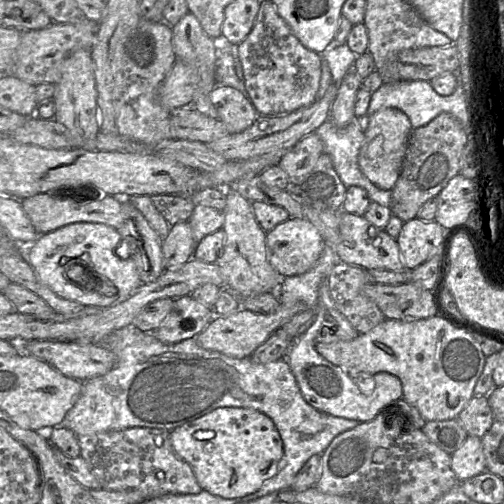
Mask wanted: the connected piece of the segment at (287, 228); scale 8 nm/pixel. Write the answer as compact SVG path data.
M289 217L266 233L267 258L281 276L309 270L324 249L324 239L305 217Z

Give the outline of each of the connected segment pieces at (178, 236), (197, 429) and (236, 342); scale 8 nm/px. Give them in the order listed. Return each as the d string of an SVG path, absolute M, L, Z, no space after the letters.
M188 221L171 226L162 242L162 253L166 269L180 266L192 258L196 241Z
M223 407L170 432L175 454L190 464L204 491L235 499L259 490L280 469L284 455L281 435L265 414L249 408Z
M304 303L280 304L275 312L260 314L241 307L232 314L215 316L206 328L196 336L196 341L199 346L207 350L217 351L237 359L249 358L254 350L263 344L277 329L280 329L294 315L306 309Z

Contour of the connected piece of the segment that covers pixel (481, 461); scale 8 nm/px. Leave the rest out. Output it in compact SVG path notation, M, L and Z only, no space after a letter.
M468 435L462 446L451 455L451 469L459 483L486 470L485 456L479 437Z

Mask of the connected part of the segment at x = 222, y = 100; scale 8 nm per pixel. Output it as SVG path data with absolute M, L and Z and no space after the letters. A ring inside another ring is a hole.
M217 85L209 98L217 110L218 119L224 122L229 134L243 132L258 115L248 96L236 88Z

